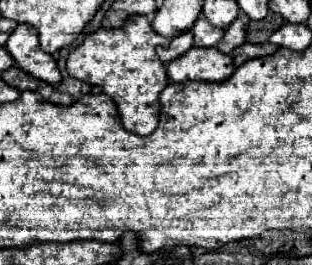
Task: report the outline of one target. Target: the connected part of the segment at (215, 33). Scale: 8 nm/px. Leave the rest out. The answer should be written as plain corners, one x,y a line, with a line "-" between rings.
198,18
198,24
194,24
192,34
194,34
194,46
216,46
222,40
224,30
214,28
206,18

